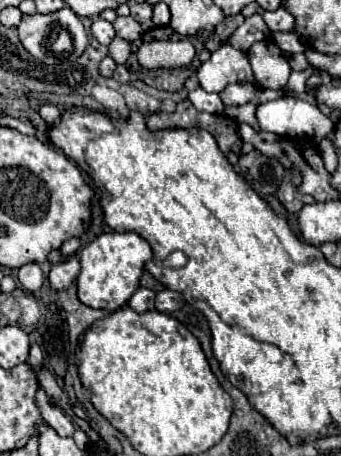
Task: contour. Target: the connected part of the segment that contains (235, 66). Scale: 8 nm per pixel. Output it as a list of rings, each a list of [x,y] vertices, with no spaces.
[[[224,42],[196,70],[200,86],[206,92],[222,92],[228,84],[254,84],[248,56]]]

